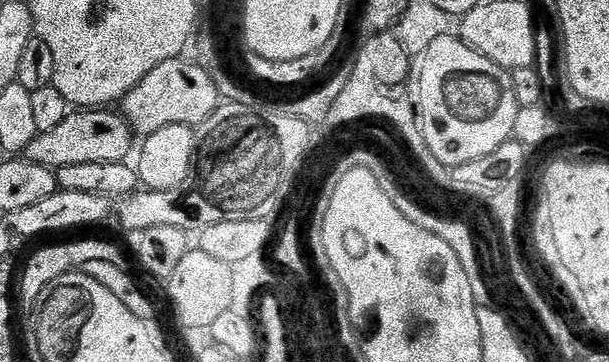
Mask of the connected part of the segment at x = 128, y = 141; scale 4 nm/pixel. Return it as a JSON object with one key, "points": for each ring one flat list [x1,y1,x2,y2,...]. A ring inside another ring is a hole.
{"points":[[106,107,84,109,70,112,60,127,39,133,28,143,24,157,55,171,72,163,116,163,129,158,130,148,131,153,135,148,134,140,136,134,121,112]]}

